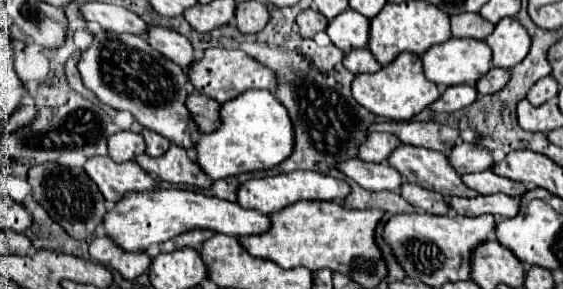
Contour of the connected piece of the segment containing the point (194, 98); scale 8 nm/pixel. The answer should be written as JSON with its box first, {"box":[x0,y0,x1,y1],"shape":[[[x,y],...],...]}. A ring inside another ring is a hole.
{"box":[185,91,219,133],"shape":[[[193,91],[187,95],[185,105],[201,133],[211,133],[217,127],[219,123],[219,103],[217,101]]]}

